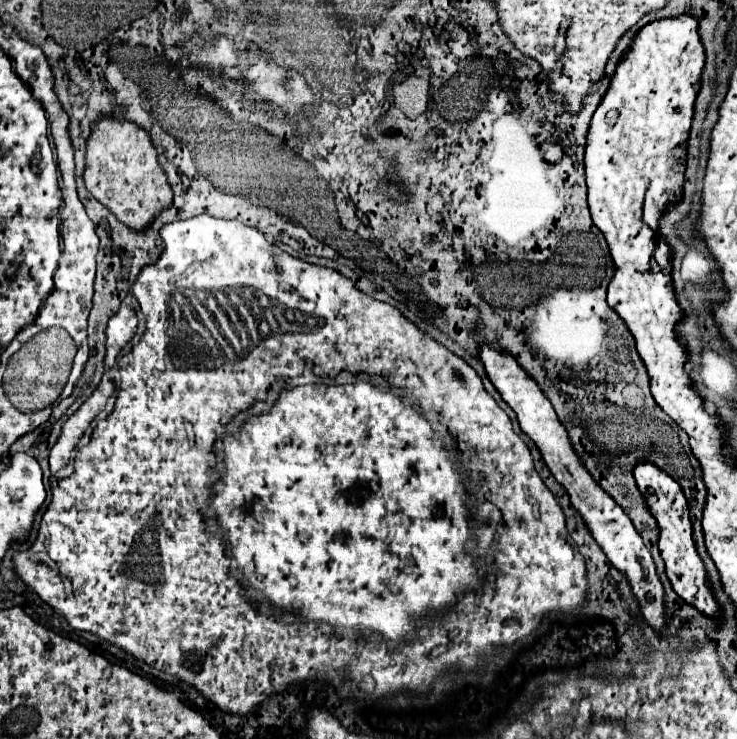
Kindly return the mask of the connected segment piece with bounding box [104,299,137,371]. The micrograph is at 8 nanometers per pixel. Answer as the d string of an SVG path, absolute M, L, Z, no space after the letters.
M125 299L121 303L121 309L109 319L109 325L106 329L106 355L104 358L104 366L107 371L115 365L119 351L123 349L123 345L127 345L127 341L133 339L133 335L137 331L137 315L133 309L135 309L133 303L129 299Z

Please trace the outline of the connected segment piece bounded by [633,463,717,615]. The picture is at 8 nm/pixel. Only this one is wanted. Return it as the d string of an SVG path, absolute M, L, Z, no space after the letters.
M639 463L633 471L637 489L647 501L651 515L659 525L659 551L665 561L665 573L673 585L673 591L685 599L685 603L699 607L703 615L717 615L717 599L713 599L713 591L709 587L709 577L701 557L697 553L697 545L693 541L693 523L689 517L689 503L679 487L665 471L655 467L653 463Z

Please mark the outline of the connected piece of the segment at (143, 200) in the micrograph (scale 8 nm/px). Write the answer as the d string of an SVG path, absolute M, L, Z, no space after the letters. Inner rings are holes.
M103 115L91 125L83 183L101 205L133 231L149 227L153 219L173 203L173 189L169 187L165 171L161 171L149 133L141 131L135 123L113 119L111 115Z

